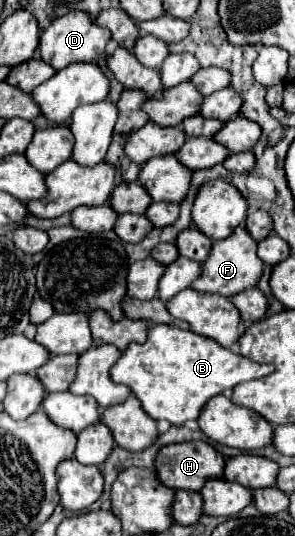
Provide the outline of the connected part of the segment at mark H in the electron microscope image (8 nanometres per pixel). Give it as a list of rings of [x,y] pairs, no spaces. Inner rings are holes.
[[[205,441],[175,443],[175,445],[167,445],[167,447],[159,449],[157,461],[155,461],[155,469],[157,469],[159,481],[163,481],[163,485],[167,485],[167,487],[199,491],[205,485],[207,479],[223,477],[225,457],[217,449],[213,449],[209,443],[205,443]]]

